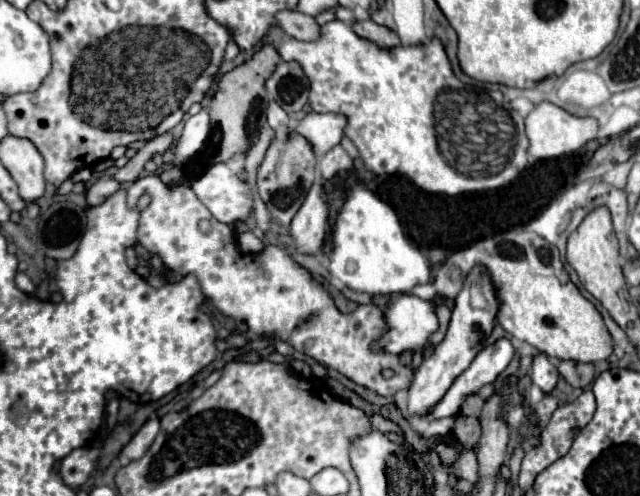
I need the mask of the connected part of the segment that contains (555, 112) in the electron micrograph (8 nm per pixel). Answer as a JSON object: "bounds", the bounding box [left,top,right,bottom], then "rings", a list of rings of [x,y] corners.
{"bounds":[526,102,598,160],"rings":[[[540,102],[526,116],[526,136],[530,140],[528,154],[536,160],[550,160],[564,154],[572,154],[580,150],[584,144],[588,144],[590,140],[594,140],[596,132],[598,132],[598,122],[594,118],[576,118],[550,102]]]}

